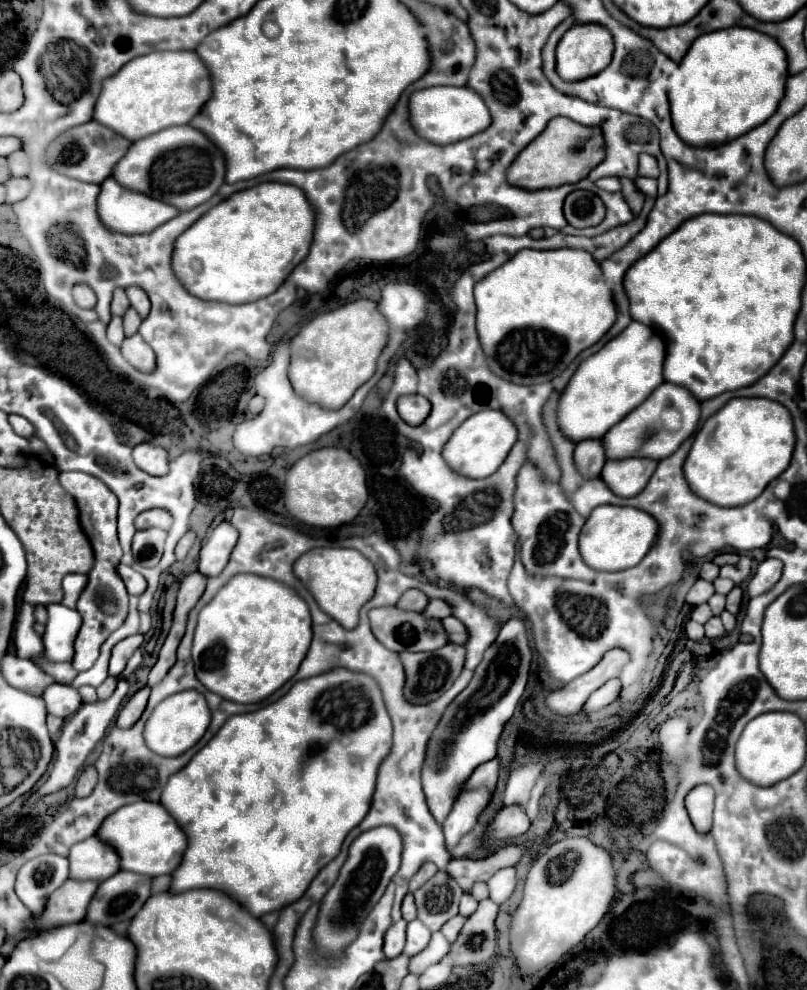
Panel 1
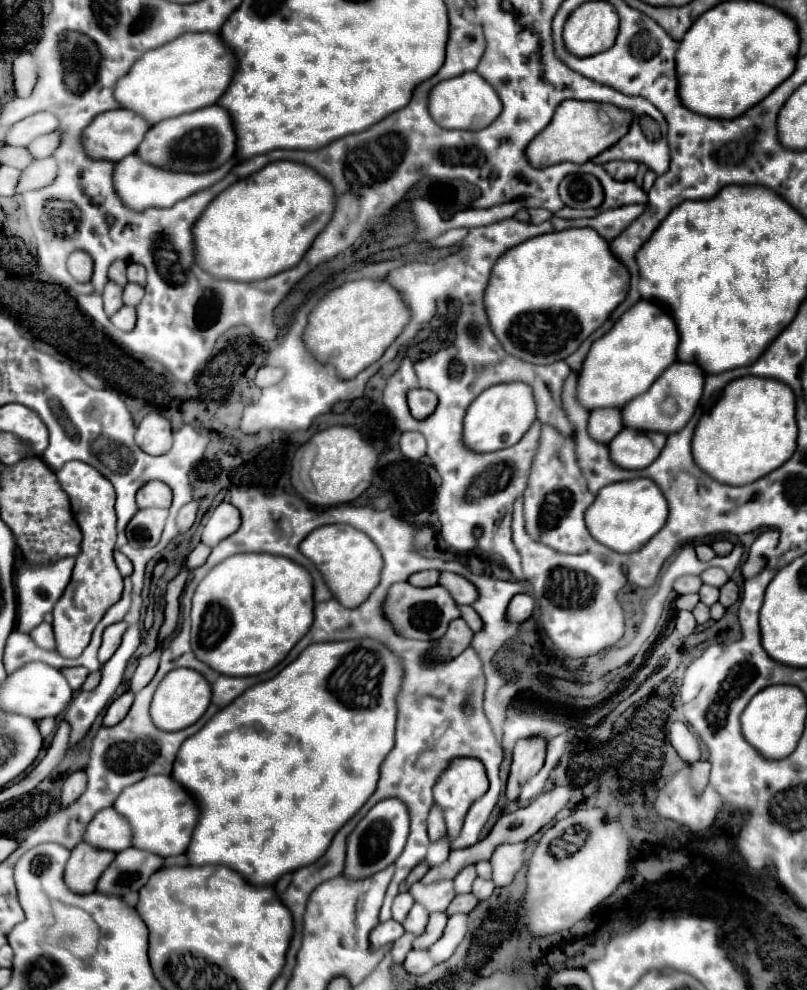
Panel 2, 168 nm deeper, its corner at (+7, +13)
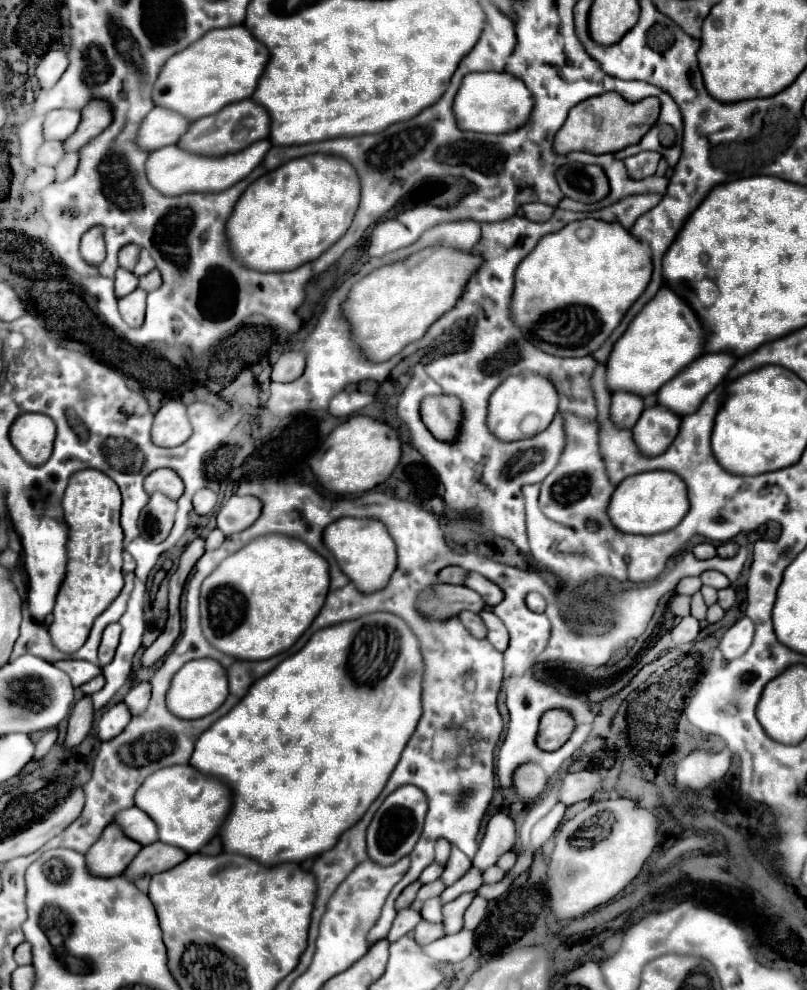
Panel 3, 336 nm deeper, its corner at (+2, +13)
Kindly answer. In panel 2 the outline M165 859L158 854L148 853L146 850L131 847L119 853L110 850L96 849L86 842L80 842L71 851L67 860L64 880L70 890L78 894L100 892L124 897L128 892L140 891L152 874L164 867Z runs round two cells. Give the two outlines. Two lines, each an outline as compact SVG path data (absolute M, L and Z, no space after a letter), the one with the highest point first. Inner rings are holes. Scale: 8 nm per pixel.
M80 842L72 849L66 863L64 880L68 888L78 894L96 891L97 879L115 858L116 853L110 850L96 849L86 842Z
M131 847L116 853L108 869L97 879L96 891L124 897L128 892L140 891L152 874L164 867L165 859L158 854Z

